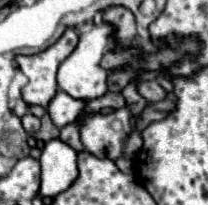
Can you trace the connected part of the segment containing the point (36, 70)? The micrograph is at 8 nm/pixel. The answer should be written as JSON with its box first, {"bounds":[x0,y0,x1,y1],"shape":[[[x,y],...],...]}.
{"bounds":[16,29,78,107],"shape":[[[66,29],[64,35],[50,45],[48,49],[36,55],[18,55],[16,63],[20,71],[28,77],[28,83],[22,87],[22,99],[28,105],[46,107],[58,91],[56,71],[58,65],[76,49],[78,33],[74,29]]]}

